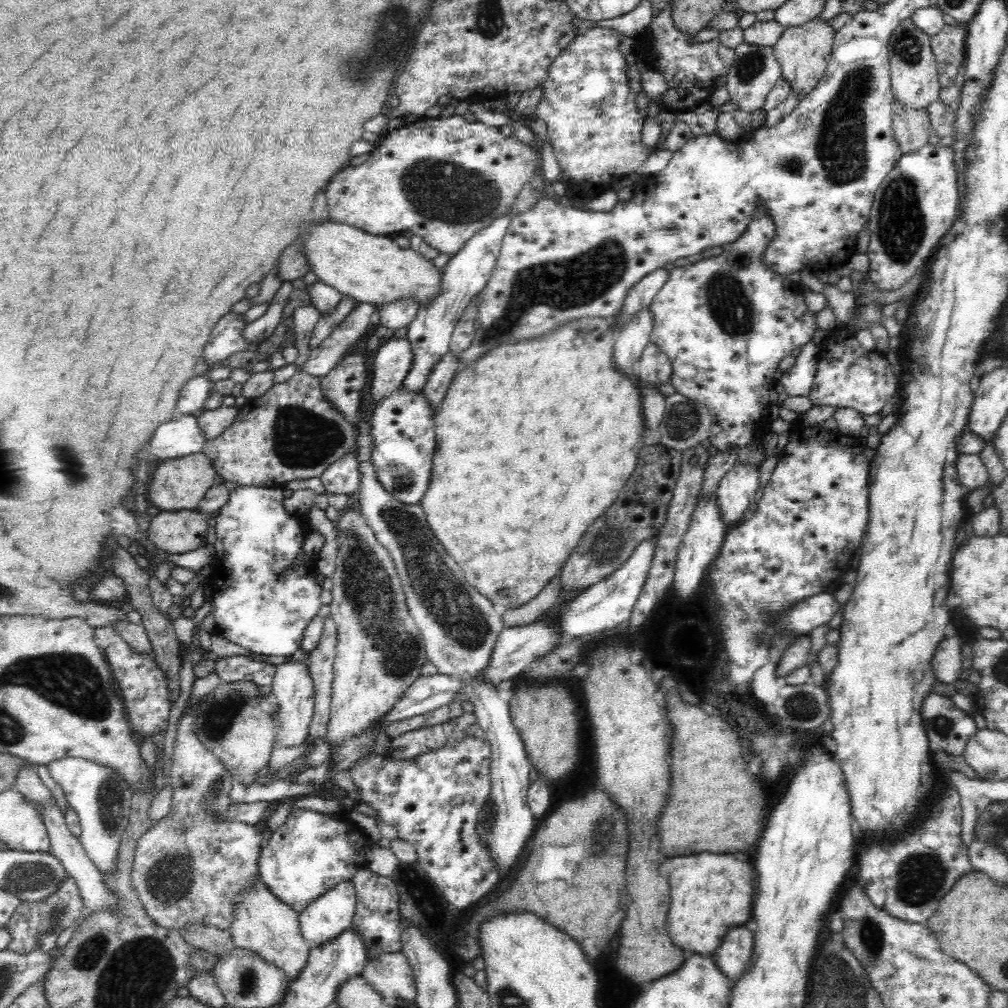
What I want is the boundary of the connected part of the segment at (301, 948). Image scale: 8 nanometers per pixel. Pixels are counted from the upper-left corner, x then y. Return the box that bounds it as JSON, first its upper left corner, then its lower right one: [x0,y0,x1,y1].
[229,880,311,1007]

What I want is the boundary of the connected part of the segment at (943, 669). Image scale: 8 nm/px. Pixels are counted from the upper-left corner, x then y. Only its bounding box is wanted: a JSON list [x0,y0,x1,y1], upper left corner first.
[931,632,962,686]

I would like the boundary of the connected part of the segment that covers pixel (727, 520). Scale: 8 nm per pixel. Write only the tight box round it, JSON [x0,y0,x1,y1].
[714,463,757,528]

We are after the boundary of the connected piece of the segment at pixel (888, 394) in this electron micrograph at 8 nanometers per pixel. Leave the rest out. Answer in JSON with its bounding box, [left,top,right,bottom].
[809,327,900,416]

